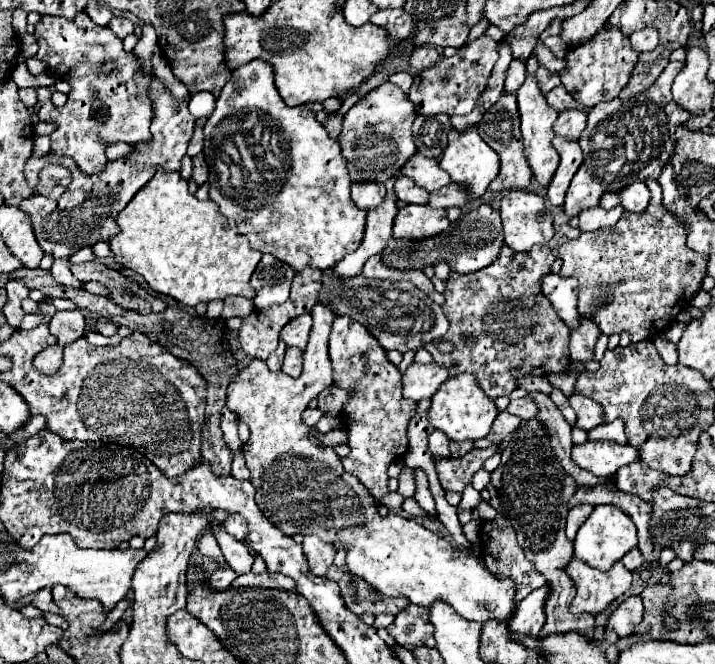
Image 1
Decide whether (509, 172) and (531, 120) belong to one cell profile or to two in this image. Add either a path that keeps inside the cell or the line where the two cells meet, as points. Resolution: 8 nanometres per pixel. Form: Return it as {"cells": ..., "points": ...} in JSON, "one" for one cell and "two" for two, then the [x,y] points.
{"cells":"two","points":[[515,94],[521,121],[523,154],[524,157],[528,160],[530,167],[532,168],[533,178]]}

